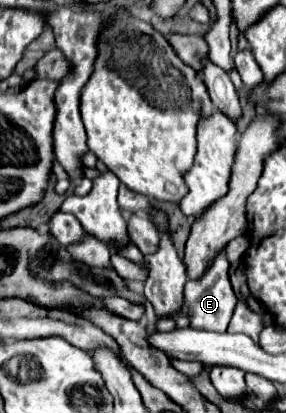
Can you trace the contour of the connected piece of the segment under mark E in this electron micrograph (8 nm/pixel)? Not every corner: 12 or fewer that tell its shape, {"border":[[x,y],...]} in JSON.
{"border":[[226,257],[184,287],[192,327],[226,331],[236,295]]}

